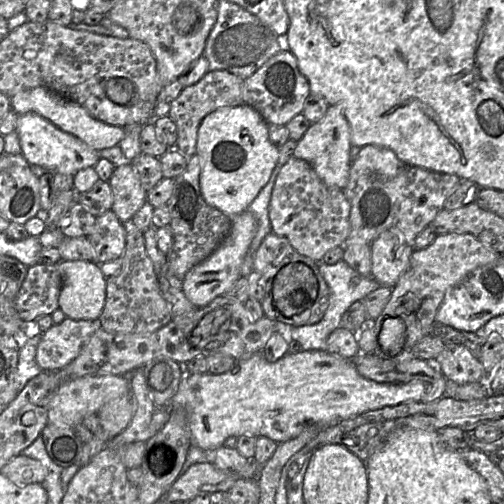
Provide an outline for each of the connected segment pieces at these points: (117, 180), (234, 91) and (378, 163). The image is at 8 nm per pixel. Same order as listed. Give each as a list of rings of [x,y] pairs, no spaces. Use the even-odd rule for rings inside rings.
[[[122,161],[115,167],[109,184],[113,194],[112,211],[122,223],[132,220],[147,201],[147,192],[141,186],[131,161]]]
[[[208,71],[198,82],[184,87],[179,96],[172,102],[169,117],[177,127],[176,148],[187,156],[196,154],[198,128],[208,114],[220,107],[237,106],[243,103],[242,87],[244,79],[227,71]]]
[[[361,147],[351,163],[349,180],[343,189],[351,204],[350,234],[345,242],[370,244],[384,231],[399,230],[413,247],[417,235],[444,209],[446,199],[461,182],[462,179],[455,174],[406,164],[388,148]]]

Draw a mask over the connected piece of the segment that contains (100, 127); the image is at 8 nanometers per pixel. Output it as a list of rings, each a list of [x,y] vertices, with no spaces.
[[[40,86],[22,90],[9,98],[11,109],[17,114],[21,115],[30,112],[37,113],[50,121],[60,130],[79,138],[97,151],[119,145],[125,137],[125,130],[123,127],[109,125],[94,118],[78,103],[60,96],[45,87]]]

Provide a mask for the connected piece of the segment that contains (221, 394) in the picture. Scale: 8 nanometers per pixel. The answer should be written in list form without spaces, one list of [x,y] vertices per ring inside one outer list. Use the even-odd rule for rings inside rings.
[[[327,350],[288,353],[274,362],[268,362],[261,351],[249,358],[237,360],[229,371],[222,374],[184,375],[167,409],[171,410],[178,406],[185,411],[191,445],[203,450],[216,450],[231,436],[236,438],[242,435],[256,438],[265,436],[280,444],[297,437],[311,426],[327,428],[367,411],[395,406],[406,401],[421,402],[425,386],[426,383],[417,380],[408,383],[378,383],[366,379],[358,373],[353,359],[342,358]]]

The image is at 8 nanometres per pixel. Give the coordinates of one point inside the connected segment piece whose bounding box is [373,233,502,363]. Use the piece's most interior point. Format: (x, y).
(450, 258)

